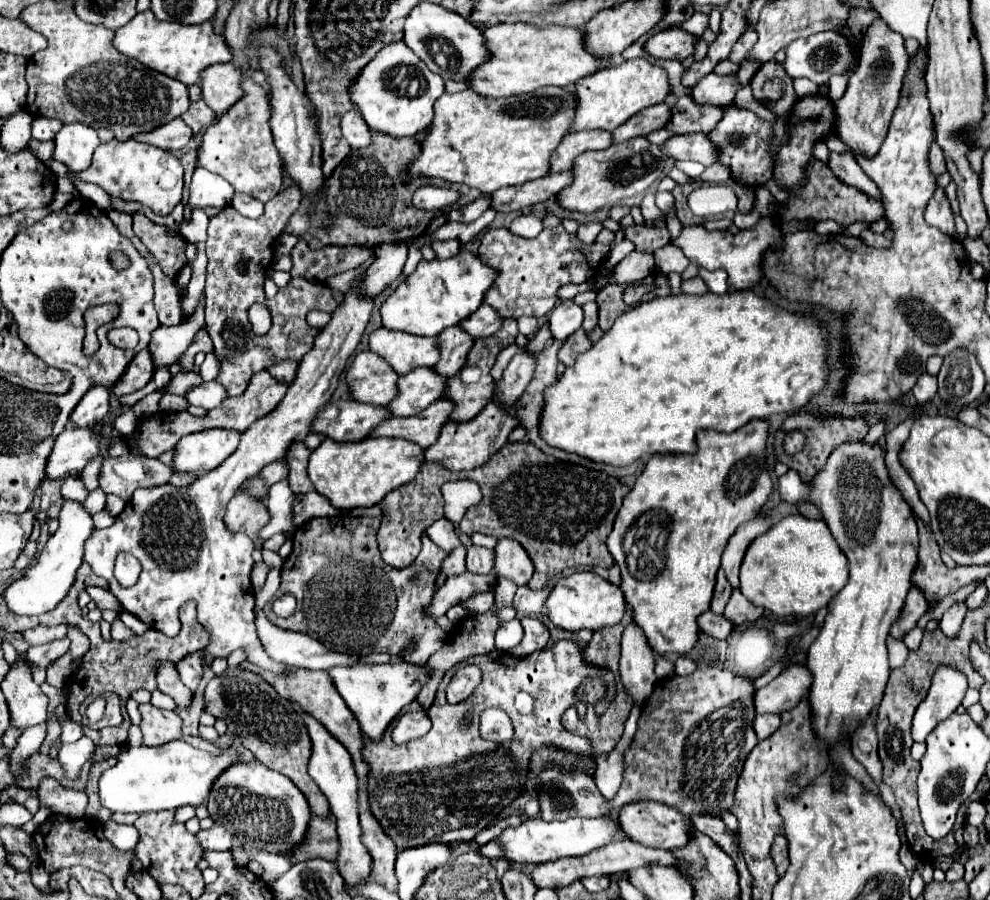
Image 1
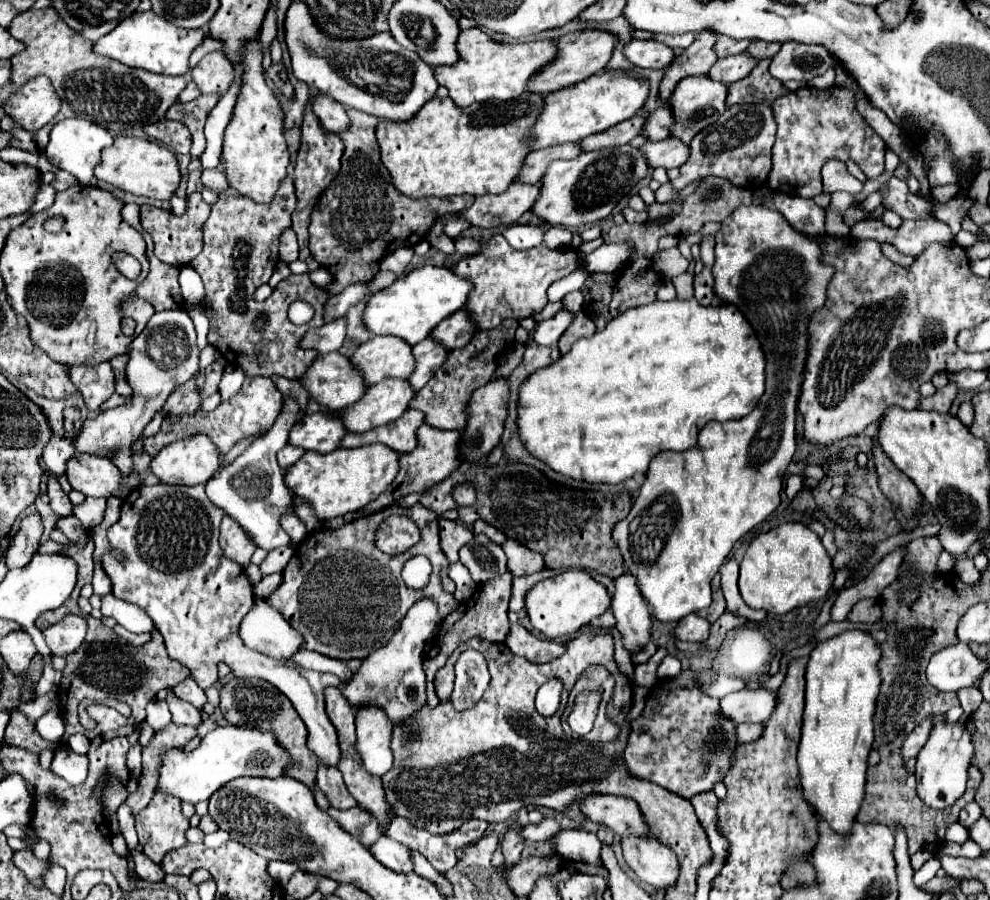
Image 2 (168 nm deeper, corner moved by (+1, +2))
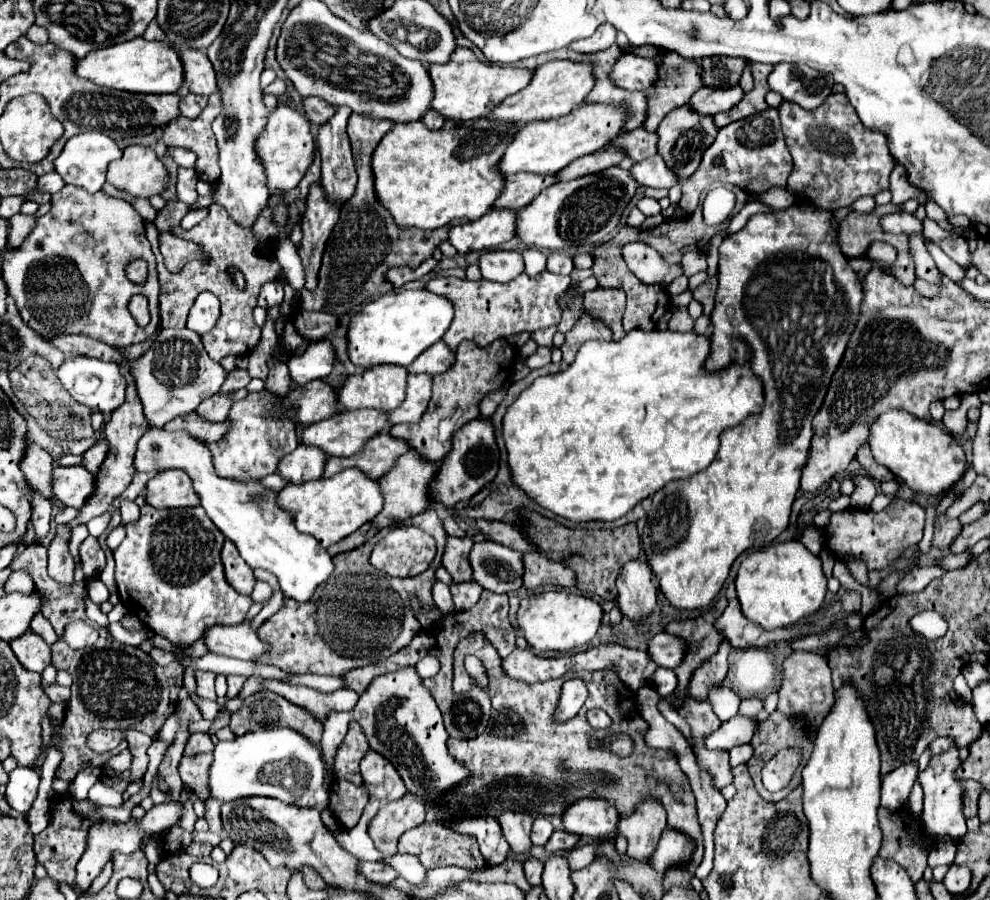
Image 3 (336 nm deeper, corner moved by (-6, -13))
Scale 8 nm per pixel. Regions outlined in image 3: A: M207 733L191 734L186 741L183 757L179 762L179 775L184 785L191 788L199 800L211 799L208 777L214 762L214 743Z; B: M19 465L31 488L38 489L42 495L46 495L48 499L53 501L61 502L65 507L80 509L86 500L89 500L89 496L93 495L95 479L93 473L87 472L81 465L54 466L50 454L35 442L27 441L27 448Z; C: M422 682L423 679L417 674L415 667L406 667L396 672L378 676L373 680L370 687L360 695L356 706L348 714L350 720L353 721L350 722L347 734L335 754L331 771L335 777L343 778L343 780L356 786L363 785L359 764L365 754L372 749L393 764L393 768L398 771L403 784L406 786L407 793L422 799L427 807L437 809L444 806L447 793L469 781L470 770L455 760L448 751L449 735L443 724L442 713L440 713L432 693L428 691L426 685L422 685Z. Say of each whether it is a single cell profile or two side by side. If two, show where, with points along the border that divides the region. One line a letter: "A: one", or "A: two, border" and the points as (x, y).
A: two, border (212, 752), (208, 751), (183, 756)
B: two, border (54, 466), (50, 475), (52, 499)
C: two, border (353, 721), (360, 726), (371, 748)

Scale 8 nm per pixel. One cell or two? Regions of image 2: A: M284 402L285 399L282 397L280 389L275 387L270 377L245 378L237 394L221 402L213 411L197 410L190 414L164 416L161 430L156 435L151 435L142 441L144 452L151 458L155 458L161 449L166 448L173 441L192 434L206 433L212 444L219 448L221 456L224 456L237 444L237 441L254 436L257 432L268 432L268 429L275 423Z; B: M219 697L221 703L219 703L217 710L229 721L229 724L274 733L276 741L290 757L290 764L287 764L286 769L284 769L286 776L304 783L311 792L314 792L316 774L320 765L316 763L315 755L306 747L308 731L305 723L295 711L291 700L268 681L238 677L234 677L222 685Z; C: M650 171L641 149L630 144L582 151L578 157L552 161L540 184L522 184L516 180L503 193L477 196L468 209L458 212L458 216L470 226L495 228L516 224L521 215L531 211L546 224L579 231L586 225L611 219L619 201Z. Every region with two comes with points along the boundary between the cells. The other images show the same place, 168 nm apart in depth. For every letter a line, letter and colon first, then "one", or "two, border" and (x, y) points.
A: one
B: one
C: two, border (540, 184), (538, 196), (530, 210)

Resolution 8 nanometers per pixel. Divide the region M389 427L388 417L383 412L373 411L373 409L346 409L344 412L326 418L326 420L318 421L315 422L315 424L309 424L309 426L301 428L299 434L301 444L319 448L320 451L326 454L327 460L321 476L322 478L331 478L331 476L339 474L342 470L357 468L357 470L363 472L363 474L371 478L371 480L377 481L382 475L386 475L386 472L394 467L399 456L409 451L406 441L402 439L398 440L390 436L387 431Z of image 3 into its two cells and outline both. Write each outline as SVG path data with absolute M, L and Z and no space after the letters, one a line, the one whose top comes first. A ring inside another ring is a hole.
M373 409L347 410L326 418L326 420L309 424L301 428L300 442L306 446L319 448L327 458L353 456L359 452L370 437L374 437L390 427L385 413Z
M382 431L370 437L353 456L327 458L322 478L331 478L348 468L357 468L371 480L378 480L394 467L397 458L409 451L406 441Z

